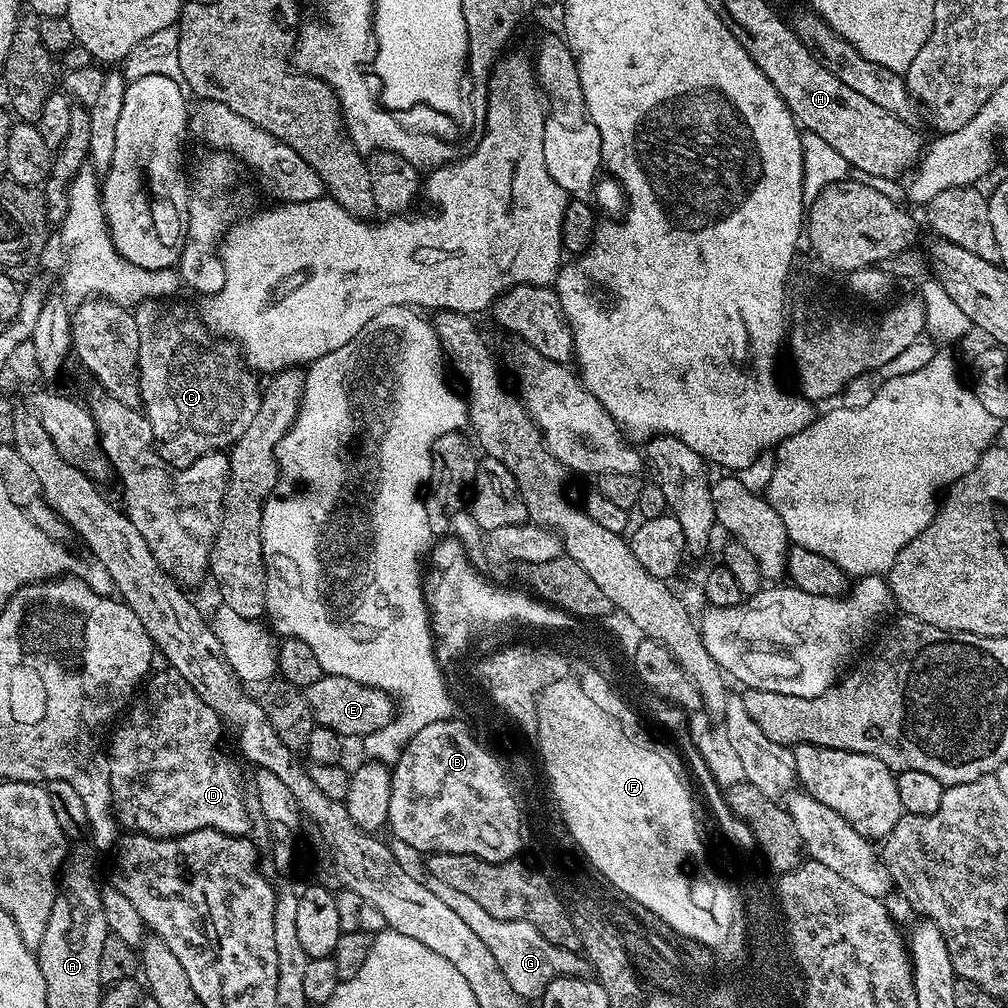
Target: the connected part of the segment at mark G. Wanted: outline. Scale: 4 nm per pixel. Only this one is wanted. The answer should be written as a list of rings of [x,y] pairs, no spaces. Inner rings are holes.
[[[393,839],[390,845],[398,865],[402,866],[411,878],[439,897],[440,901],[446,902],[446,905],[450,906],[475,934],[478,934],[479,940],[483,941],[483,945],[494,954],[499,970],[502,970],[507,981],[514,986],[515,993],[524,996],[529,1002],[543,997],[551,980],[556,980],[559,976],[584,976],[589,971],[589,961],[580,952],[571,952],[562,946],[554,946],[554,942],[550,942],[534,926],[530,926],[530,922],[494,918],[494,914],[482,910],[482,906],[478,906],[474,898],[461,894],[460,891],[454,890],[454,886],[449,886],[434,874],[430,874],[425,857],[414,846],[406,846],[406,842],[397,839]]]

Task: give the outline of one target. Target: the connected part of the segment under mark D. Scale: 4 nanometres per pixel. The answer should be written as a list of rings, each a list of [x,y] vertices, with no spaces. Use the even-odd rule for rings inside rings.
[[[163,671],[156,677],[153,675],[143,685],[134,703],[111,729],[112,741],[107,741],[106,751],[114,815],[125,829],[157,838],[179,836],[182,832],[193,832],[199,828],[213,828],[231,836],[244,836],[250,828],[248,809],[244,806],[240,784],[232,773],[232,764],[220,749],[220,736],[216,733],[217,714],[206,706],[206,702],[202,702],[202,698],[198,698],[182,674]]]

